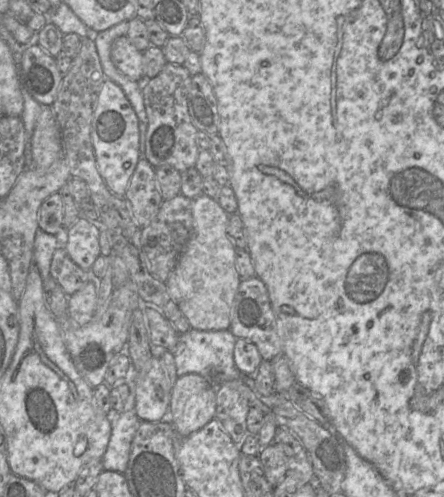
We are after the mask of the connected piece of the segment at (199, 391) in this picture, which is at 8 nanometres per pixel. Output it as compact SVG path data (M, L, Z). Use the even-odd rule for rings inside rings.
M188 373L176 379L171 389L167 419L171 422L178 438L185 438L201 429L215 418L215 412L216 388L207 379L195 373Z

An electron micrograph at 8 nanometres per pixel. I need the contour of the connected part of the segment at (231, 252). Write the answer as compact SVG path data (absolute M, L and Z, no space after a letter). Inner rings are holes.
M205 194L192 199L192 230L165 282L173 302L192 329L216 331L230 328L233 301L241 278L235 263L236 247L227 234L229 215L217 201Z

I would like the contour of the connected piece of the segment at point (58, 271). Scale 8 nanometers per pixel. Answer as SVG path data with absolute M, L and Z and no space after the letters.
M65 247L55 250L50 265L50 275L67 296L71 296L90 282L89 271L85 271L75 264Z

